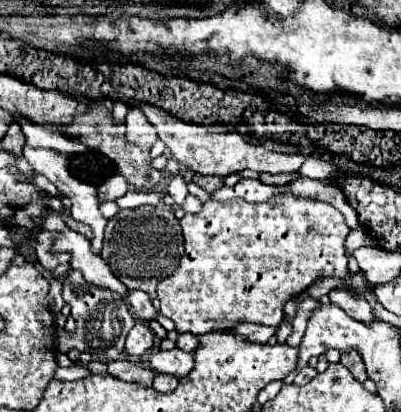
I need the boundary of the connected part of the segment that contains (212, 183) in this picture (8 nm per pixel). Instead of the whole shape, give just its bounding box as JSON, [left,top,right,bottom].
[192,175,224,193]

